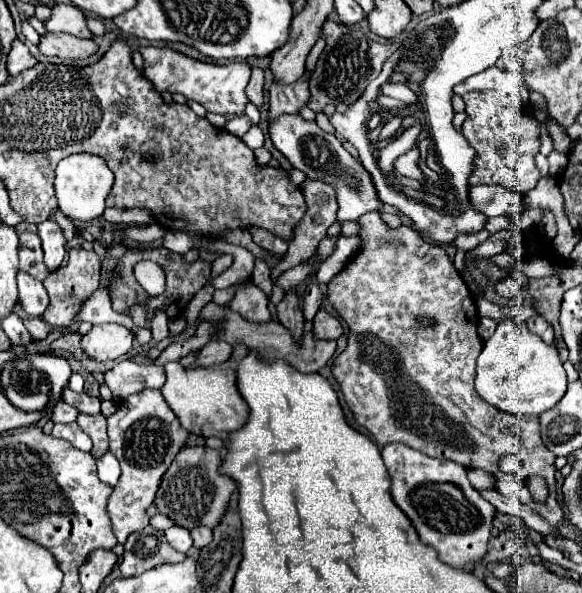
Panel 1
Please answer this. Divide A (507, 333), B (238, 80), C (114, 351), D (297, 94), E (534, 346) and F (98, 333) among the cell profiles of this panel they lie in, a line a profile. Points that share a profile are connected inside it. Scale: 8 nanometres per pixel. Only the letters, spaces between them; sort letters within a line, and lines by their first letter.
A E
B
C F
D

